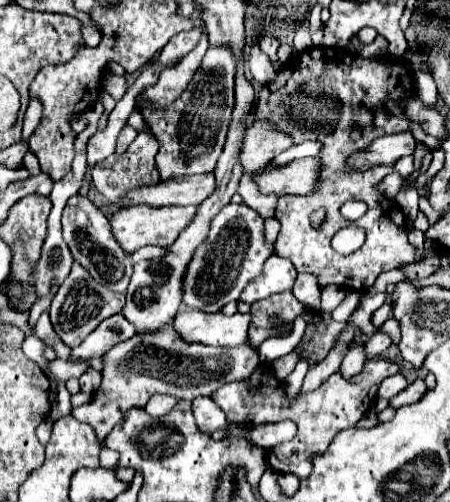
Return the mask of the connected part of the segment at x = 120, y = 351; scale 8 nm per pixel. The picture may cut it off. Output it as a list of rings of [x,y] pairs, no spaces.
[[[174,328],[156,332],[154,336],[132,336],[130,340],[114,346],[104,356],[106,370],[102,372],[104,390],[98,390],[90,404],[72,408],[72,416],[80,422],[88,422],[102,447],[106,447],[108,432],[122,420],[130,408],[144,408],[150,396],[166,394],[178,400],[194,400],[198,396],[210,396],[228,382],[248,380],[250,372],[258,368],[258,354],[250,346],[234,348],[210,348],[202,344],[182,344],[174,336]]]

